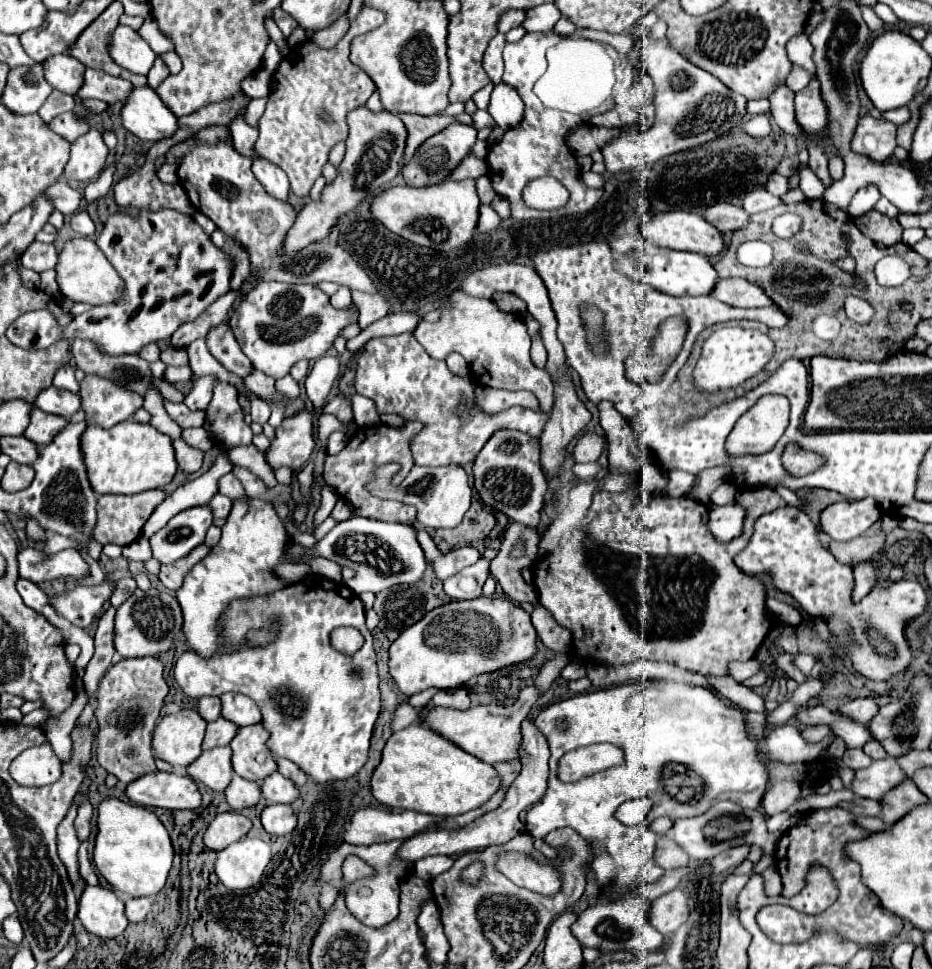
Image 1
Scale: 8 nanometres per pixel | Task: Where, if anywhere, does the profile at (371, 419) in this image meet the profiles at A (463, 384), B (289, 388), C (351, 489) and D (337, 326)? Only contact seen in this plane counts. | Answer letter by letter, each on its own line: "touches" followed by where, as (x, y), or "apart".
A: touches (370, 400)
B: apart
C: touches (370, 426)
D: apart

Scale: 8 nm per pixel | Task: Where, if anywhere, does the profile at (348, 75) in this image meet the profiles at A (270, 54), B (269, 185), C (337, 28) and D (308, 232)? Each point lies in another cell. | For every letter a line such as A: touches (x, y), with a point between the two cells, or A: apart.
A: touches (278, 64)
B: touches (280, 168)
C: touches (335, 44)
D: touches (346, 120)

